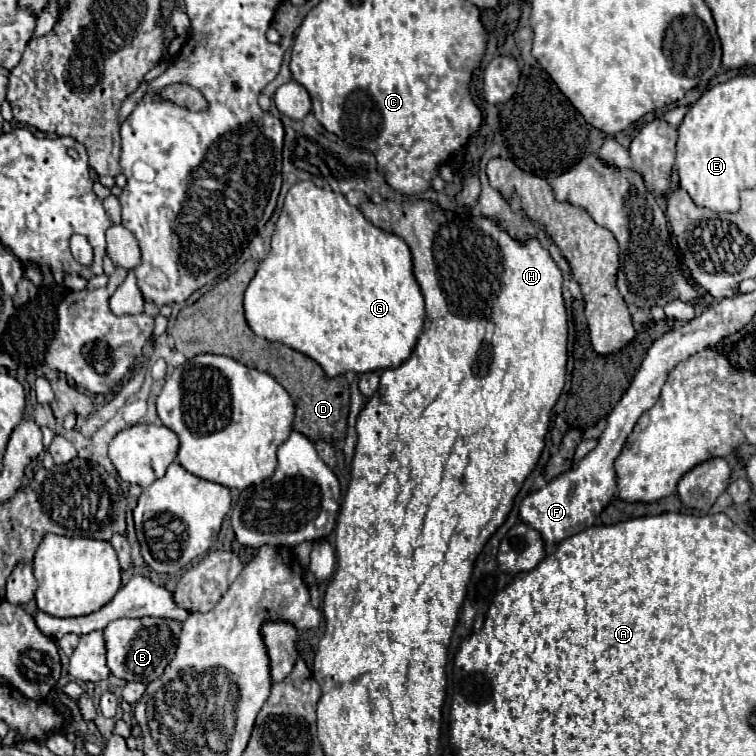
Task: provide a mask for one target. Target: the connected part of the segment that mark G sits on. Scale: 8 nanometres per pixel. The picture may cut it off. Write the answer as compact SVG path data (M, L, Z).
M302 181L290 187L282 213L278 217L276 223L276 231L272 237L272 249L268 253L268 257L264 261L260 261L260 267L254 275L254 279L250 281L246 293L244 293L244 313L246 313L246 321L250 325L250 329L258 335L264 337L268 341L278 341L284 343L304 355L308 355L310 359L314 359L328 377L336 377L336 375L344 375L348 371L362 375L362 373L372 373L372 371L384 371L384 369L394 369L400 367L410 355L412 355L412 347L418 341L418 335L422 333L422 325L424 325L424 297L422 291L416 283L414 271L412 271L412 253L410 247L406 245L404 239L400 239L394 233L386 233L378 227L374 227L362 213L358 207L348 205L348 201L344 199L344 195L334 193L334 191L326 191L316 187L312 181Z

